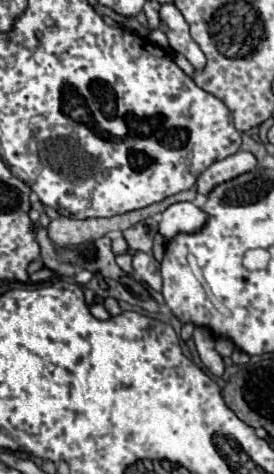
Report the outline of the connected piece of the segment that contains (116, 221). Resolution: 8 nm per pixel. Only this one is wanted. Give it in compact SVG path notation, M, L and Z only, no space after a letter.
M185 190L179 194L173 194L157 204L133 210L133 212L125 212L121 216L111 216L111 218L87 218L87 220L77 220L77 218L65 218L59 216L57 220L53 220L49 224L49 238L57 244L57 246L73 246L73 244L85 244L91 240L97 240L101 236L105 236L111 230L125 230L149 216L155 216L159 212L163 212L165 208L169 208L175 202L193 202L197 198L197 190Z

